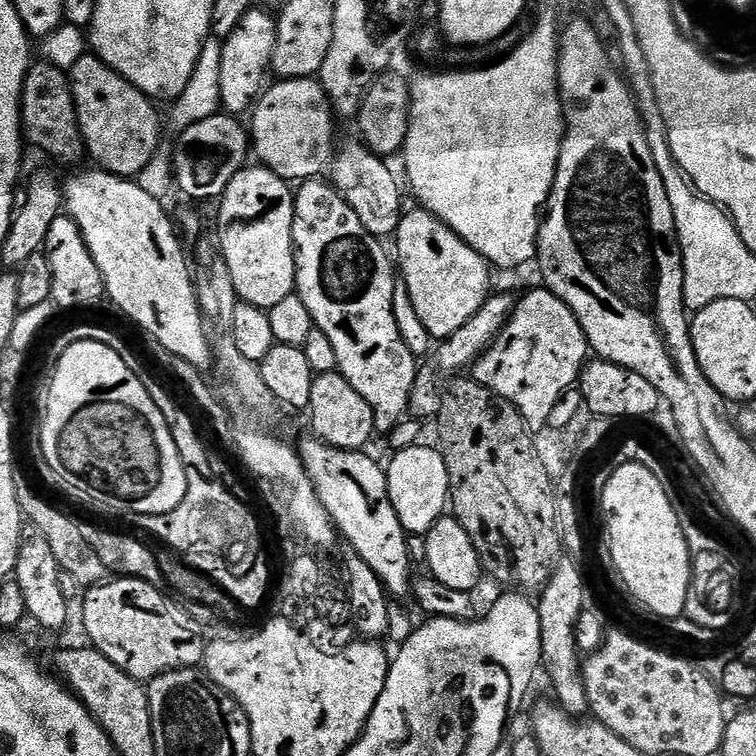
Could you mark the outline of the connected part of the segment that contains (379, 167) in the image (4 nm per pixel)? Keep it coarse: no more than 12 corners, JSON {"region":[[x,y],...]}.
{"region":[[319,79],[275,81],[251,109],[259,163],[323,178],[374,237],[406,205],[385,161],[340,144]]}

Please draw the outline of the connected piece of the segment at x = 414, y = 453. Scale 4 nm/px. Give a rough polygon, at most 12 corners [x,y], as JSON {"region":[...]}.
{"region":[[435,447],[399,449],[388,497],[405,533],[423,537],[450,504]]}

